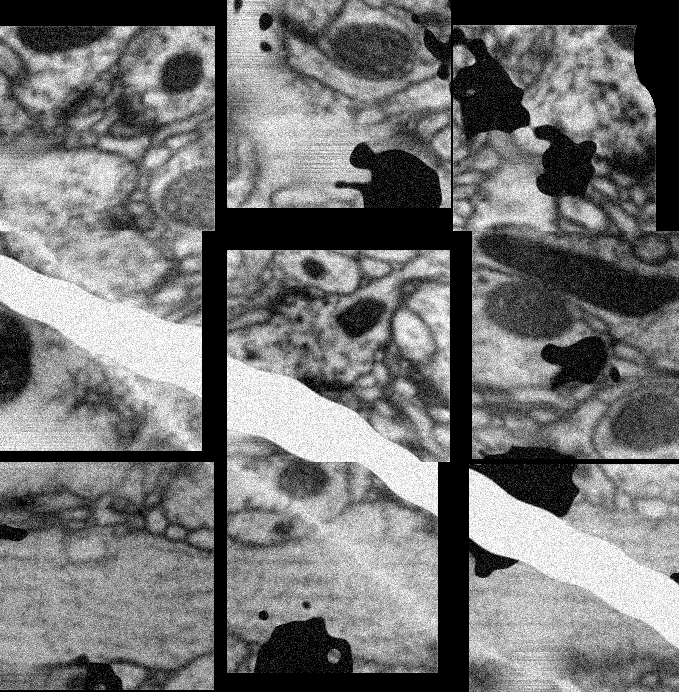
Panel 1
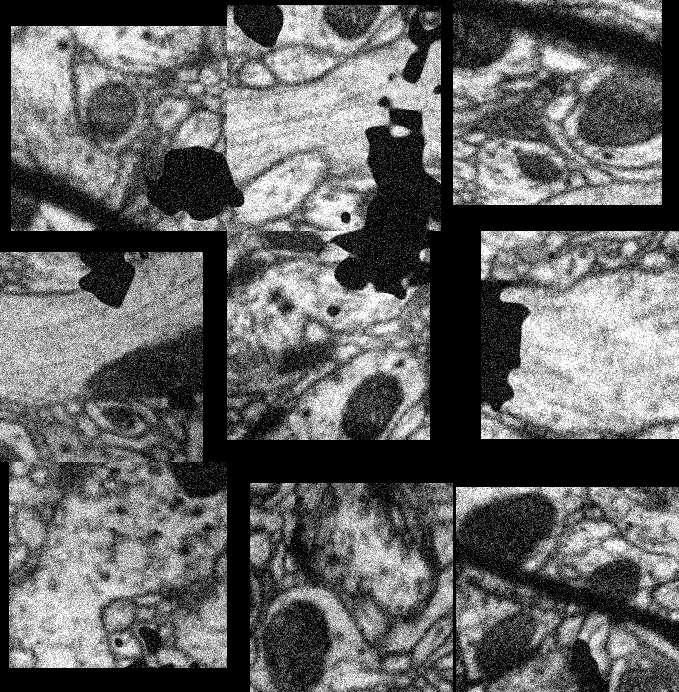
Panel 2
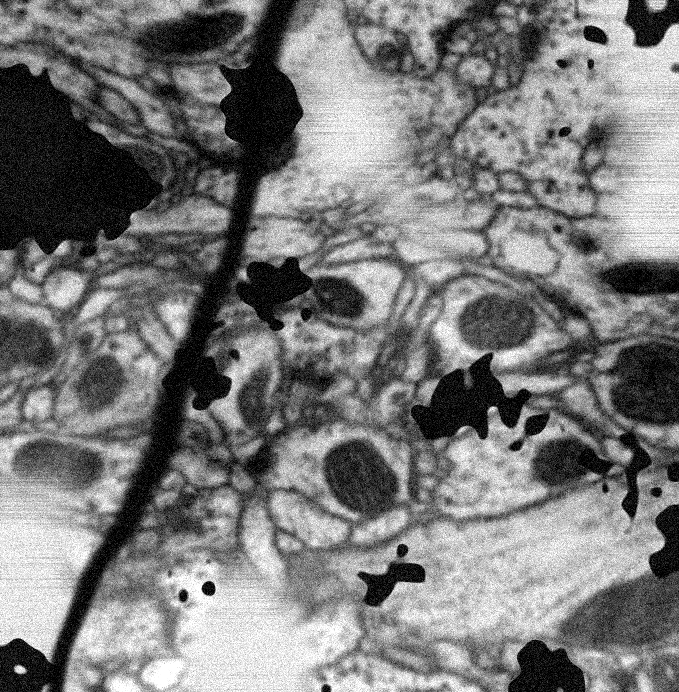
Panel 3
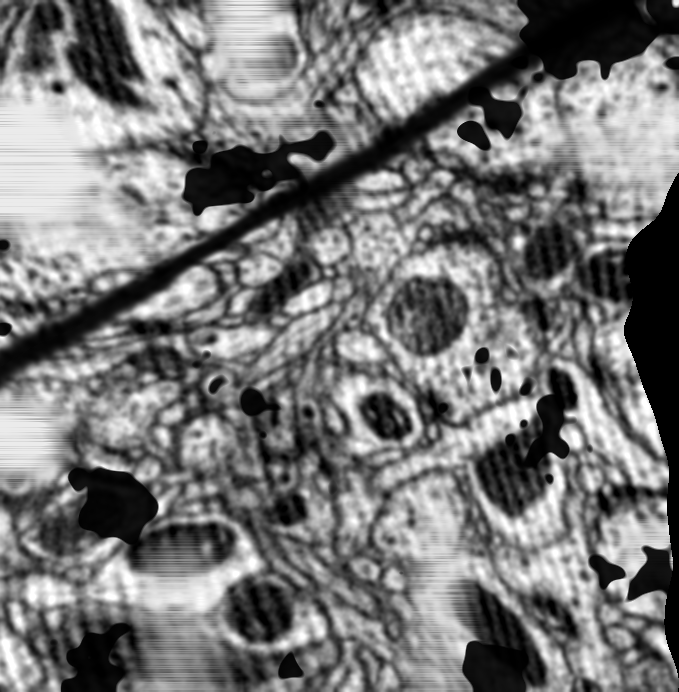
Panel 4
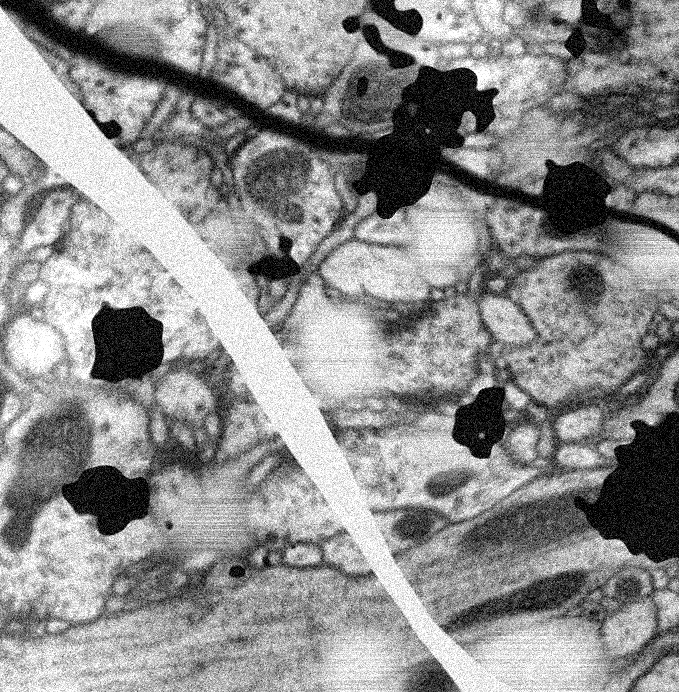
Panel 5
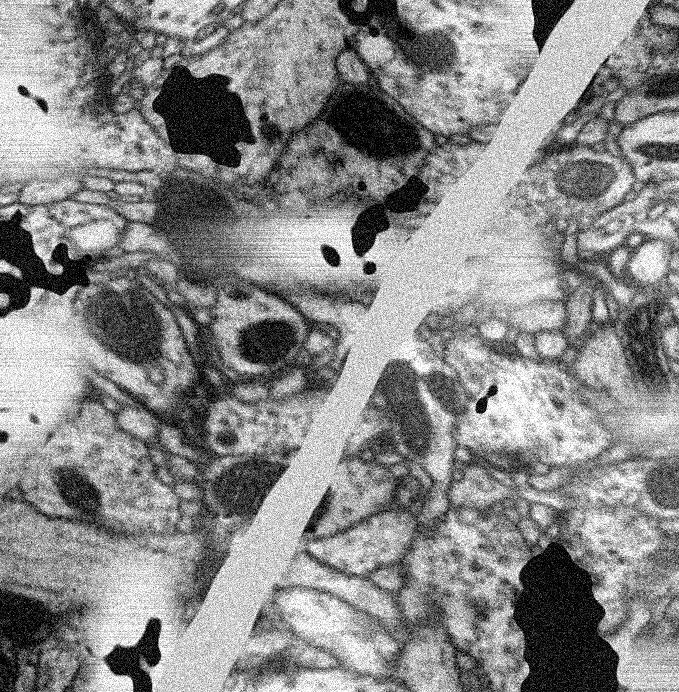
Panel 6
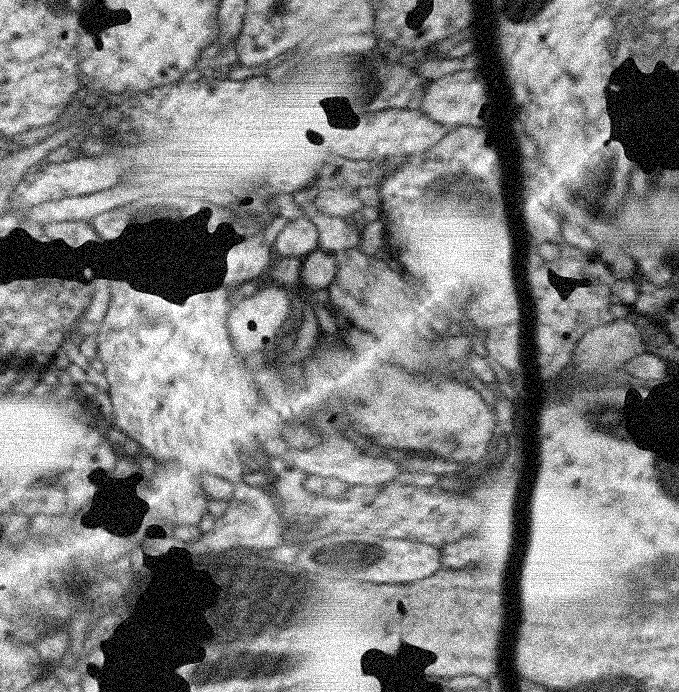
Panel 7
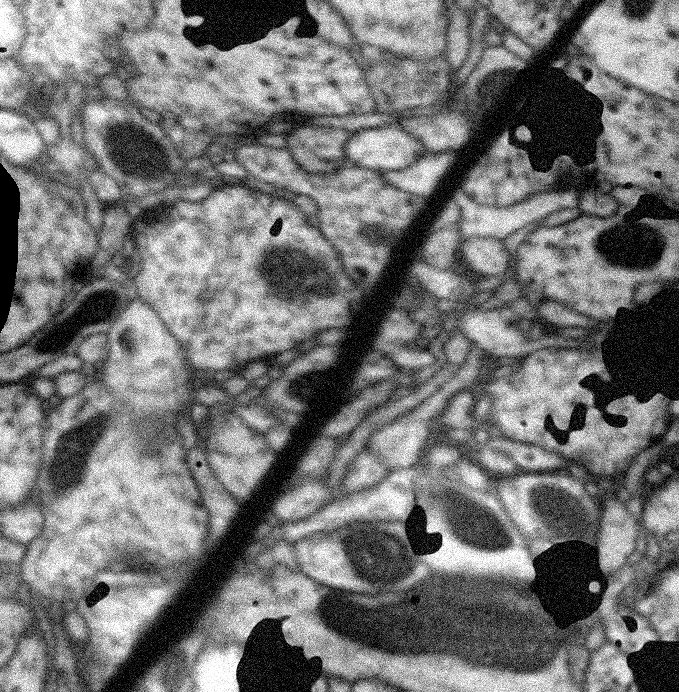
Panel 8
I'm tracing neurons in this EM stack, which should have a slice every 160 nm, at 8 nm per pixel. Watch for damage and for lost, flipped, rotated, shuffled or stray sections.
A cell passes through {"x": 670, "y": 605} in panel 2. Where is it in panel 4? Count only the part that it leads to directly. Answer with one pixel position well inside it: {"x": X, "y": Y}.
{"x": 377, "y": 180}

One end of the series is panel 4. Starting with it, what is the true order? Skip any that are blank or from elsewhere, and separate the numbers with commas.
4, 8, 7, 5, 1, 2, 3, 6

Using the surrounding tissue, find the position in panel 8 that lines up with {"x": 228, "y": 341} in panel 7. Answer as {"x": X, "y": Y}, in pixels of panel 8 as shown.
{"x": 534, "y": 361}

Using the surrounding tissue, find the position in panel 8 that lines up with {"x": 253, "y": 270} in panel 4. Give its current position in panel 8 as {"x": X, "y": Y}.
{"x": 489, "y": 242}

